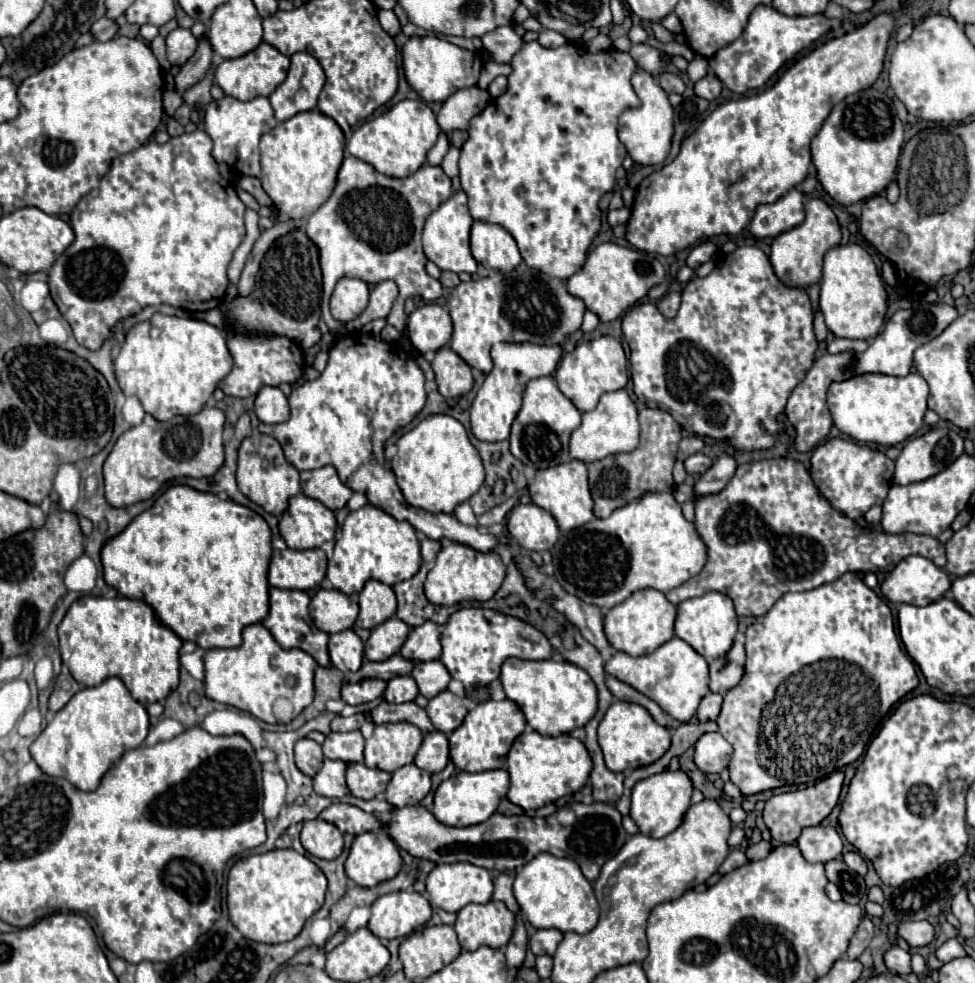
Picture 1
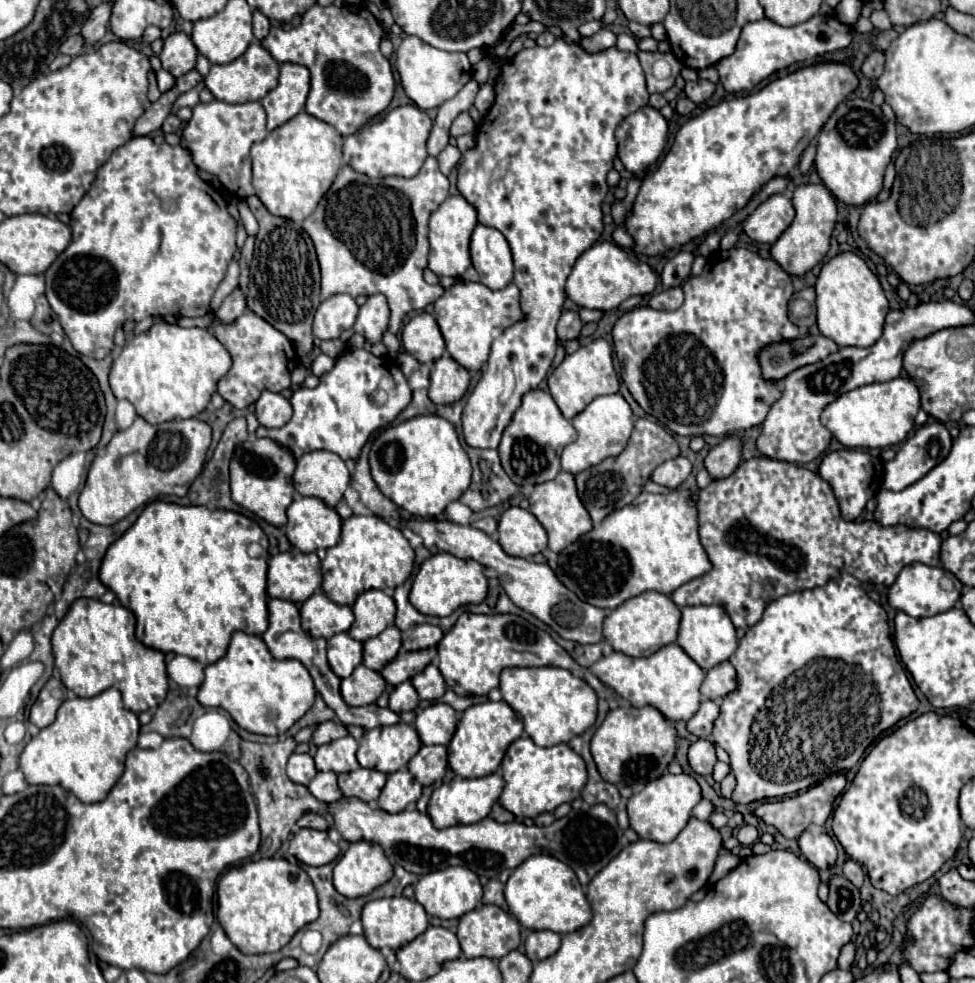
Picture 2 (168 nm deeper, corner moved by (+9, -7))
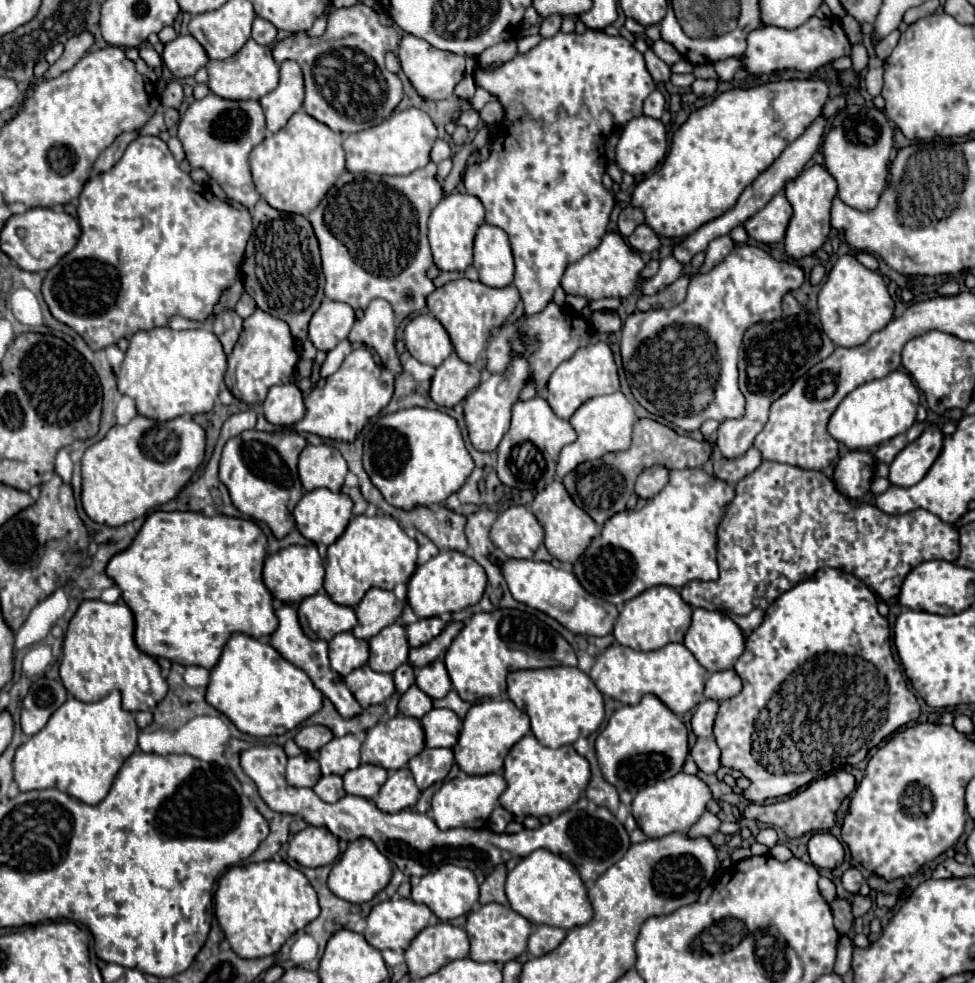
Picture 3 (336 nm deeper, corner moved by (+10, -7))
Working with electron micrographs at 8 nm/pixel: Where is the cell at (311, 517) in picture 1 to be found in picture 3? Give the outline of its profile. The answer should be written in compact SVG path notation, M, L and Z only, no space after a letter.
M318 488L306 492L294 508L296 530L310 542L330 546L348 526L352 502L342 492Z

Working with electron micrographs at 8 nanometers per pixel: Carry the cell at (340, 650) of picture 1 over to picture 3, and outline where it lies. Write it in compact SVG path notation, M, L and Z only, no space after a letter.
M342 632L328 642L328 654L332 670L340 676L348 676L348 672L368 662L368 642L354 638L352 632Z

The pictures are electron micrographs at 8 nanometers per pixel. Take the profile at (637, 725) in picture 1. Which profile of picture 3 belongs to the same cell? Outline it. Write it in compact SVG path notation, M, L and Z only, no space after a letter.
M644 696L636 706L618 708L596 738L596 756L604 780L636 794L658 780L668 780L682 770L688 754L688 732L682 720L656 696Z

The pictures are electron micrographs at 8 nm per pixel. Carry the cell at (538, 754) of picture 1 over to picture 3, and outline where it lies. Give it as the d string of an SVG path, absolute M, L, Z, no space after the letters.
M526 734L520 742L512 746L504 760L504 778L508 788L500 796L500 804L514 816L558 816L568 810L590 782L590 766L584 756L580 756L572 746L546 748L532 734Z

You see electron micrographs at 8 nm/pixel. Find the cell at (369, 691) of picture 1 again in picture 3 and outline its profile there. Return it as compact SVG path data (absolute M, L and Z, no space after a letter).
M360 666L344 678L348 690L354 694L362 708L384 702L394 694L392 674L374 672L370 666Z

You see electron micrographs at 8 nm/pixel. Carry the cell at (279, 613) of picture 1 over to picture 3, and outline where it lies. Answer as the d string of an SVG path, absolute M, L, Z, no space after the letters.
M282 604L276 608L276 618L278 618L278 628L276 632L272 632L270 636L270 646L276 648L276 652L286 658L288 662L296 664L298 668L302 668L310 680L314 682L314 686L328 698L332 700L334 708L340 712L340 716L344 716L344 720L350 720L352 716L358 716L360 712L364 712L364 708L356 702L356 698L350 694L350 690L346 688L342 676L338 672L332 672L330 668L330 662L328 662L328 644L324 640L310 640L302 628L300 628L300 622L298 622L298 614L294 610L294 606L288 606L288 604Z

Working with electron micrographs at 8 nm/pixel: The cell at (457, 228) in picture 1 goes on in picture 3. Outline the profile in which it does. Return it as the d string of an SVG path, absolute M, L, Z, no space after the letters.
M448 194L428 218L428 240L434 256L434 264L440 270L464 272L472 264L472 242L478 226L484 222L484 206L476 196L470 194Z

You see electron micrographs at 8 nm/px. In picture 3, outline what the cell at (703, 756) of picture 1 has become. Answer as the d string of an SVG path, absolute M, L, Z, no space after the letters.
M704 738L692 746L690 756L694 758L694 762L698 764L698 768L706 774L714 774L720 768L720 748L716 746L716 742L712 738Z

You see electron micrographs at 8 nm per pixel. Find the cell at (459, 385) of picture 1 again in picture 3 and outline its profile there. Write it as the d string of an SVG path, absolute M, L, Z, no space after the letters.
M450 354L432 378L430 396L438 406L452 408L468 396L480 384L480 368L462 362L456 354Z

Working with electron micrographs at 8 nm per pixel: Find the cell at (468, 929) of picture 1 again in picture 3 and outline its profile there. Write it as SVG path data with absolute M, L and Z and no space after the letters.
M486 904L474 910L466 920L466 934L470 938L470 958L476 962L508 962L518 958L526 950L526 940L530 936L532 924L516 914L510 906Z

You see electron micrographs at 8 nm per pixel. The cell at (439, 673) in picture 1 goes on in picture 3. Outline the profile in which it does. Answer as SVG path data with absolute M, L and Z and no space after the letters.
M436 660L416 672L416 686L430 698L444 698L452 690L450 676L442 660Z

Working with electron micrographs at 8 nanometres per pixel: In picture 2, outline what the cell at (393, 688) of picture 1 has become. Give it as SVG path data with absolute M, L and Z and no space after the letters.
M411 680L399 684L399 686L391 692L391 696L389 696L389 708L391 708L393 712L397 712L397 714L415 710L417 706L419 706L419 694L417 694L417 690L413 688Z

